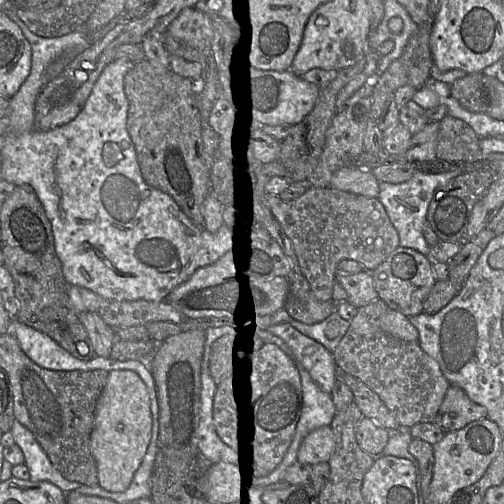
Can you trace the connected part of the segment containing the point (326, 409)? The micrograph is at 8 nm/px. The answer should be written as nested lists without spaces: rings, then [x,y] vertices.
[[[256,331],[256,333],[265,341],[265,343],[275,344],[279,347],[288,357],[292,359],[296,367],[298,368],[301,384],[302,384],[302,392],[303,392],[303,409],[301,412],[301,416],[296,426],[295,434],[293,440],[284,456],[280,464],[269,474],[263,477],[264,485],[273,485],[275,483],[281,482],[285,480],[285,474],[287,469],[297,460],[298,451],[302,444],[304,438],[314,429],[319,428],[321,426],[330,426],[335,414],[336,408],[334,402],[331,398],[330,393],[323,391],[312,379],[309,372],[303,367],[301,362],[296,358],[293,351],[290,347],[279,337],[269,333],[268,331]]]

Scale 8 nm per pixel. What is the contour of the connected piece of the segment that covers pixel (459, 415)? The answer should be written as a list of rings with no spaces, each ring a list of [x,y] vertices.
[[[450,384],[434,423],[447,433],[486,417],[484,406],[473,402],[459,386]]]

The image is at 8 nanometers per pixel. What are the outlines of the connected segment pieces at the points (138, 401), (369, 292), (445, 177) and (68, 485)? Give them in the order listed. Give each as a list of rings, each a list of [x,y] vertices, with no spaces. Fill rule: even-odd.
[[[129,370],[109,372],[95,405],[89,443],[97,469],[97,485],[110,492],[128,488],[147,451],[151,424],[150,399],[141,378]]]
[[[366,270],[356,274],[337,274],[336,282],[346,290],[347,301],[357,308],[379,298],[373,276]]]
[[[454,168],[445,172],[429,172],[418,170],[411,179],[402,183],[380,182],[377,199],[384,206],[392,224],[399,234],[399,245],[414,249],[425,256],[430,255],[431,246],[423,236],[423,226],[427,222],[427,210],[433,193],[453,178],[466,172],[464,168]]]
[[[18,421],[11,427],[15,444],[24,454],[25,465],[28,467],[30,481],[48,481],[59,487],[64,493],[69,493],[79,488],[82,484],[65,479],[54,468],[47,454],[37,442],[33,434]]]

